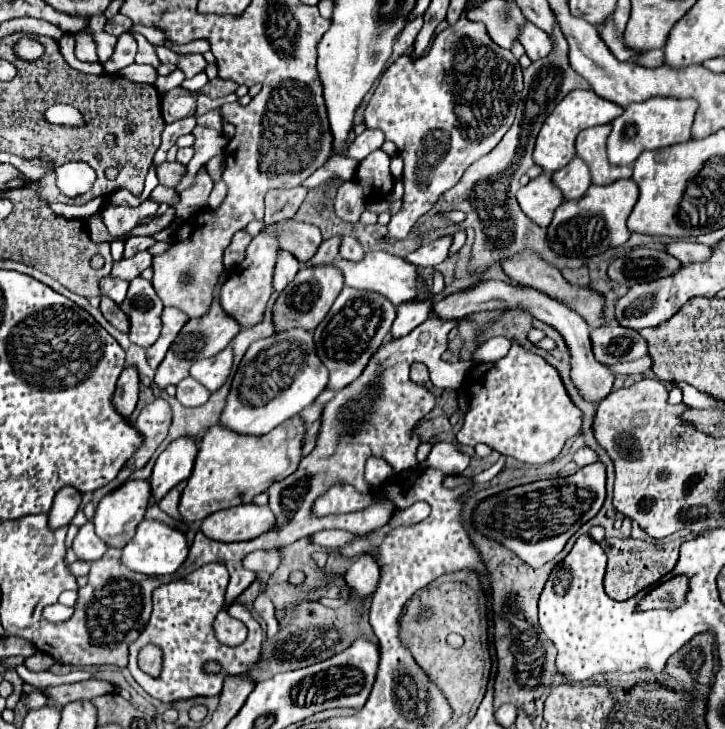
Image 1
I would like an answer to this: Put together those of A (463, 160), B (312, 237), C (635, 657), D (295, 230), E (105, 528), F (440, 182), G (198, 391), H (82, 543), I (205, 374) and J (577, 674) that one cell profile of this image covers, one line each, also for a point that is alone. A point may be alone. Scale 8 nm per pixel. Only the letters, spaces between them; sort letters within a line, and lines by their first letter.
A F
B D
C J
E
G
H
I

